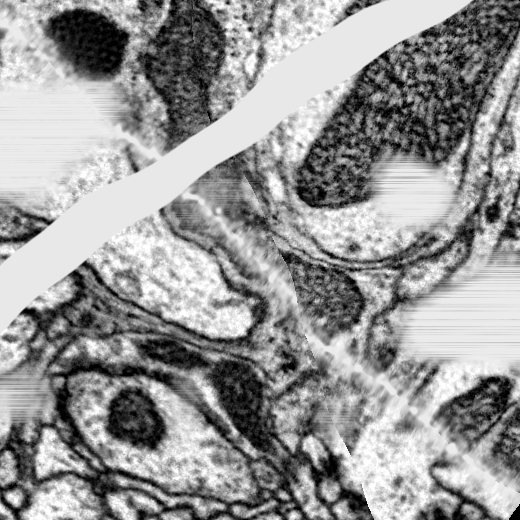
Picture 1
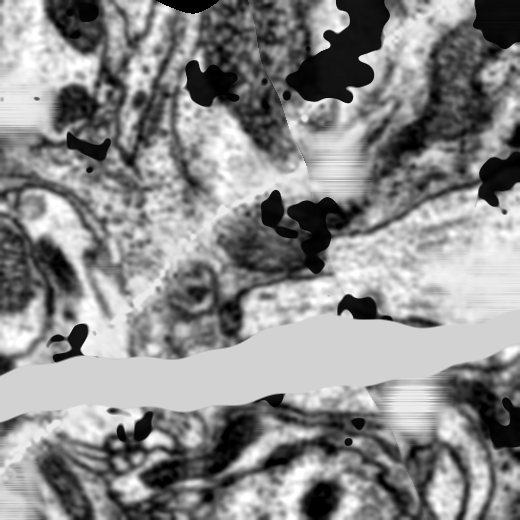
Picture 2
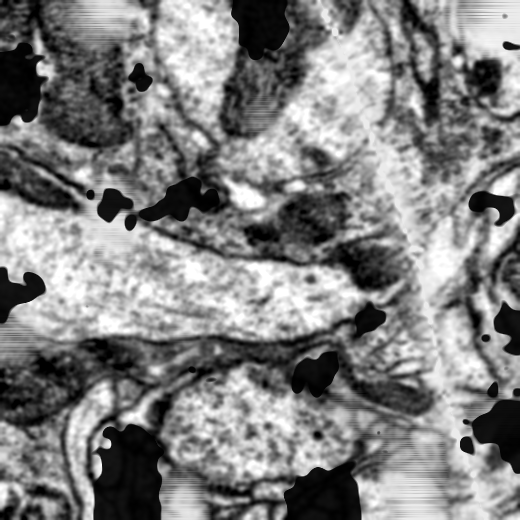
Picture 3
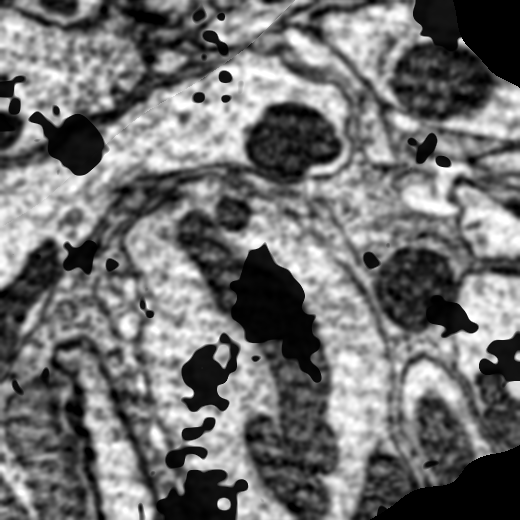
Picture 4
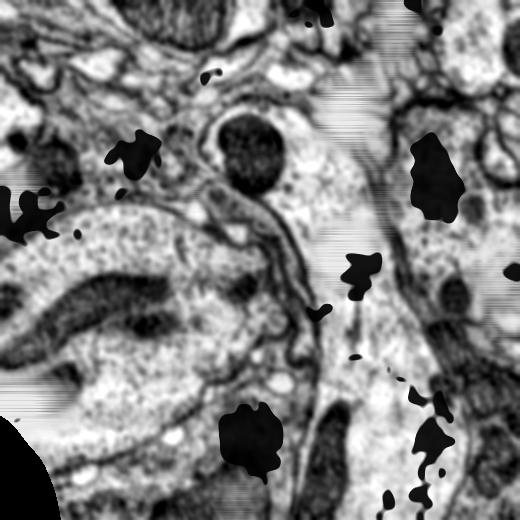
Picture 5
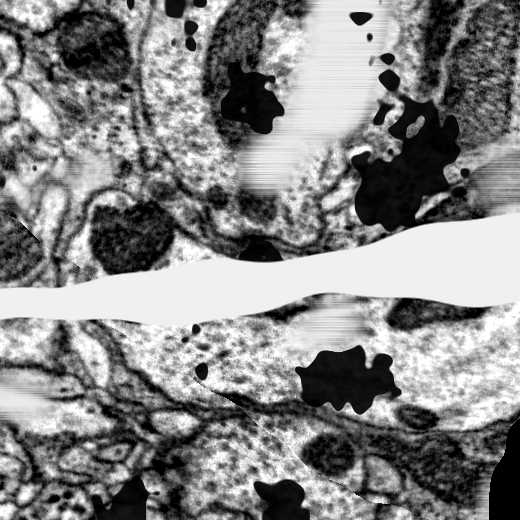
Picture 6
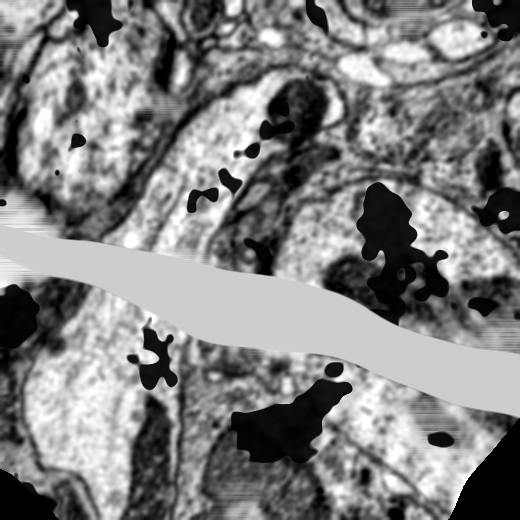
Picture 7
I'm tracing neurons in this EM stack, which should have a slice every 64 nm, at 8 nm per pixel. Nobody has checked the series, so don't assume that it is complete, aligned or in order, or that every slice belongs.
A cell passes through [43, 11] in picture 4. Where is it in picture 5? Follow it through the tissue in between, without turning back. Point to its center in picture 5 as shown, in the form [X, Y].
[499, 165]

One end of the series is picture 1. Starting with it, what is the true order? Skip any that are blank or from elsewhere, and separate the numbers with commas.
1, 2, 3, 7, 5, 6, 4

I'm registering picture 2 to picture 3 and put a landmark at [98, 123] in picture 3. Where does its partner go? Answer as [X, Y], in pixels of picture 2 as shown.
[461, 116]

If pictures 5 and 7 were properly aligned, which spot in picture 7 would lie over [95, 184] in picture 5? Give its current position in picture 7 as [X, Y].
[447, 175]

